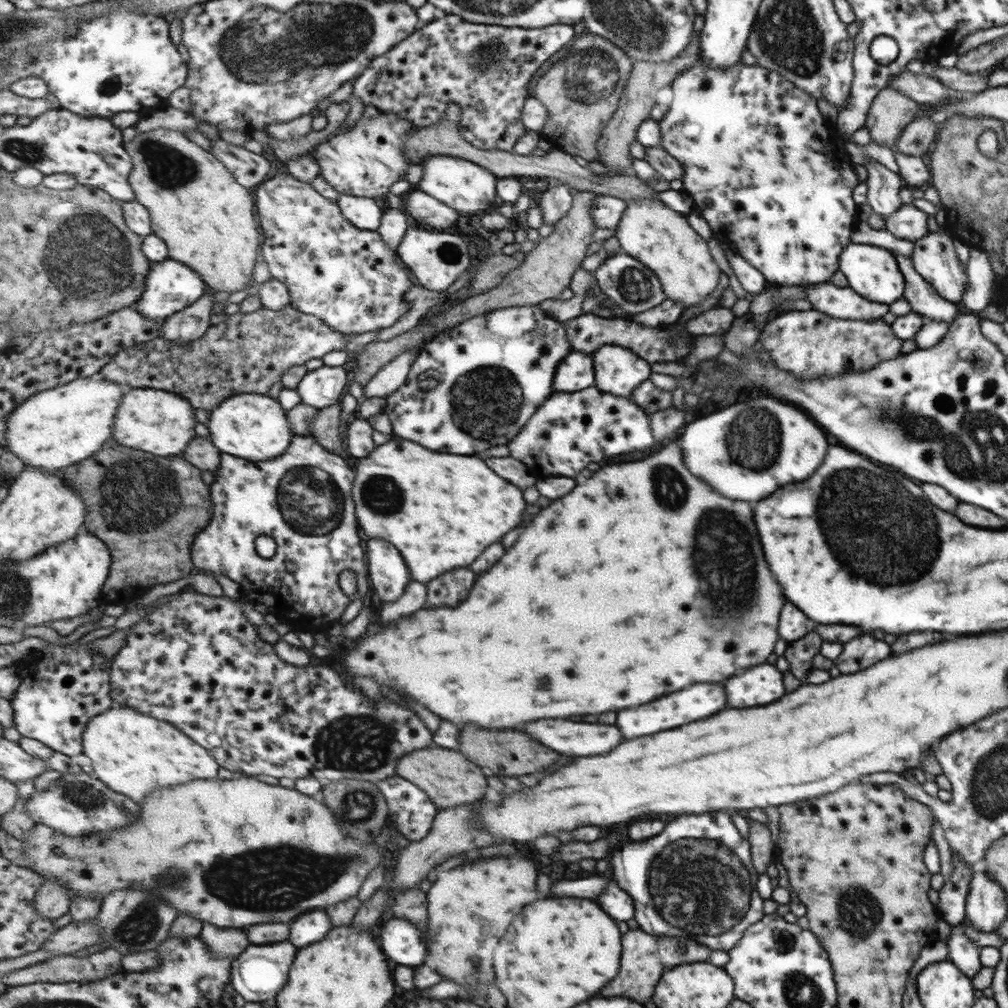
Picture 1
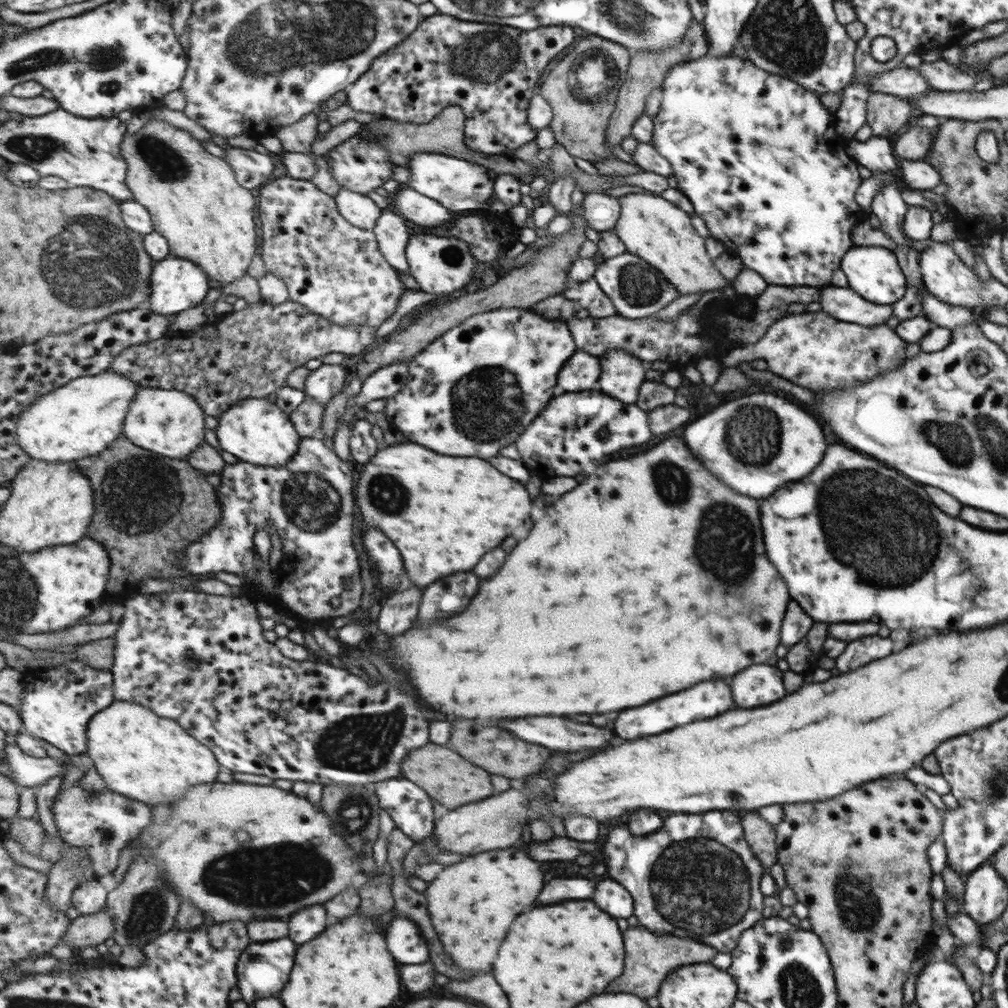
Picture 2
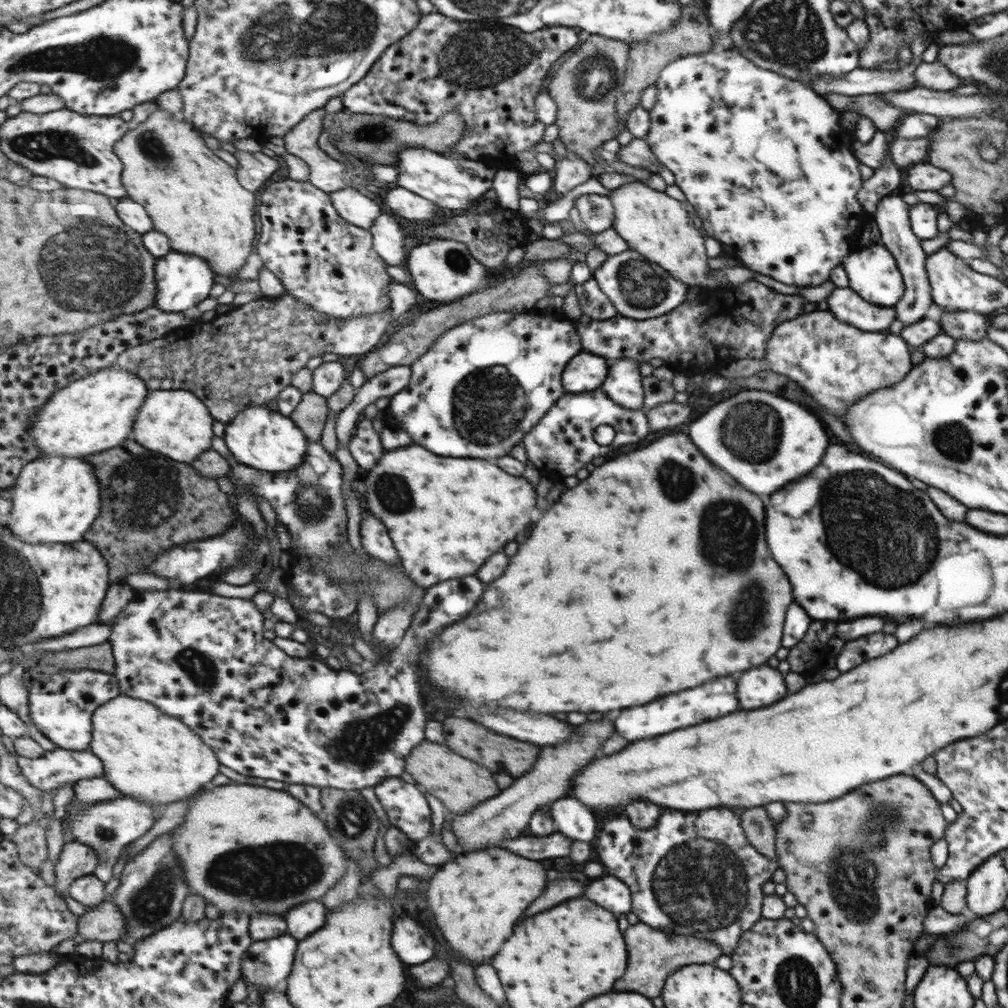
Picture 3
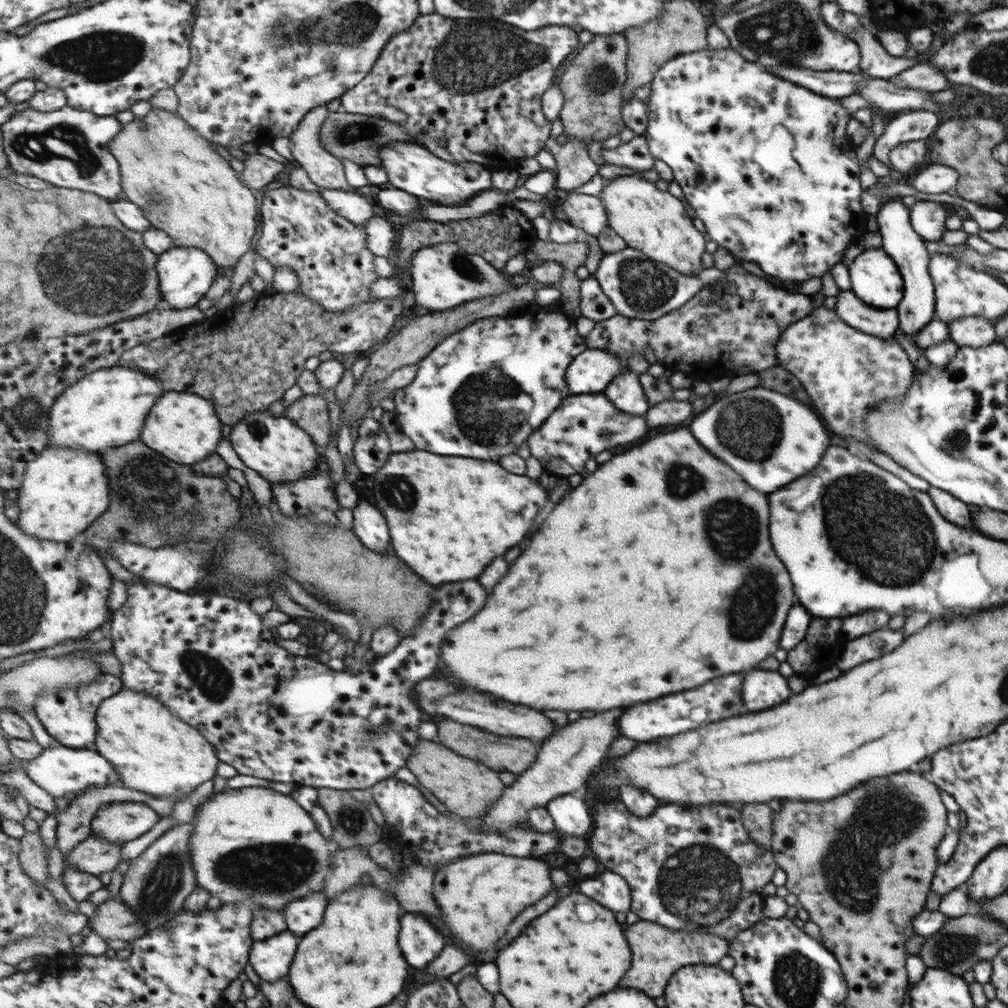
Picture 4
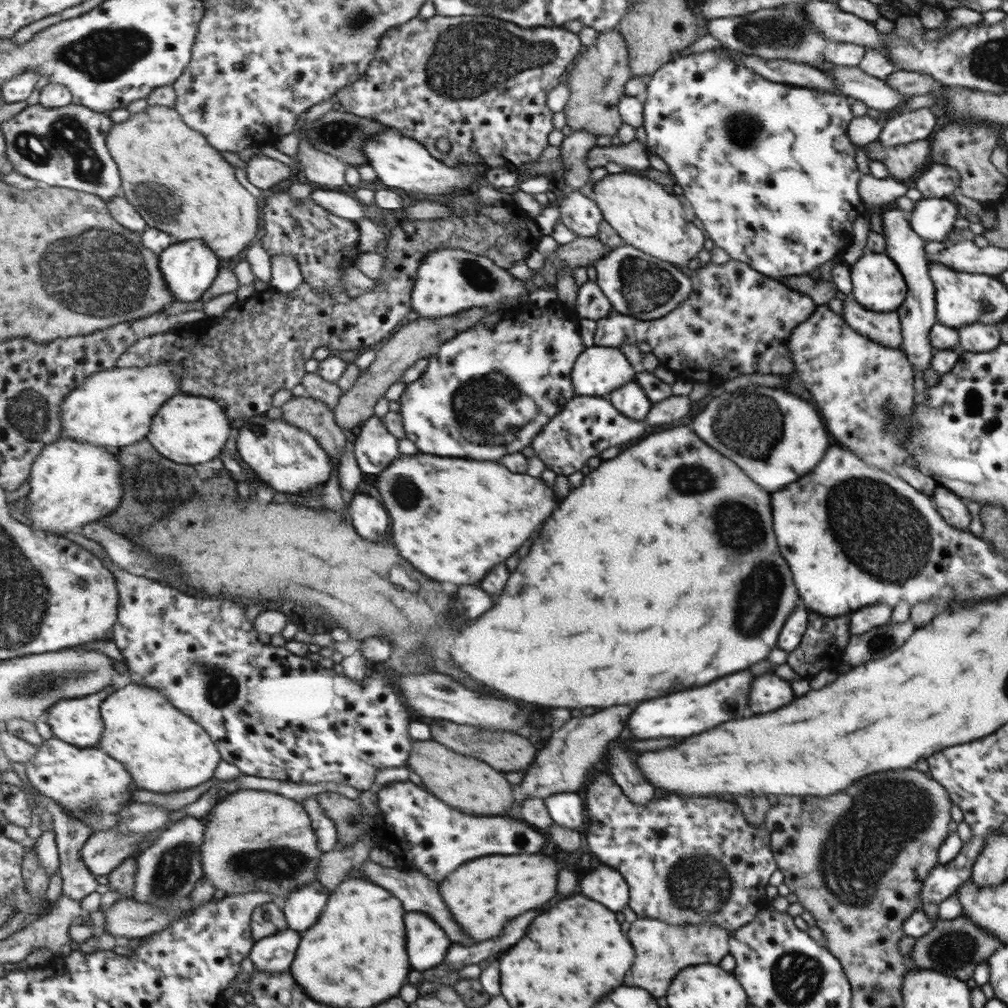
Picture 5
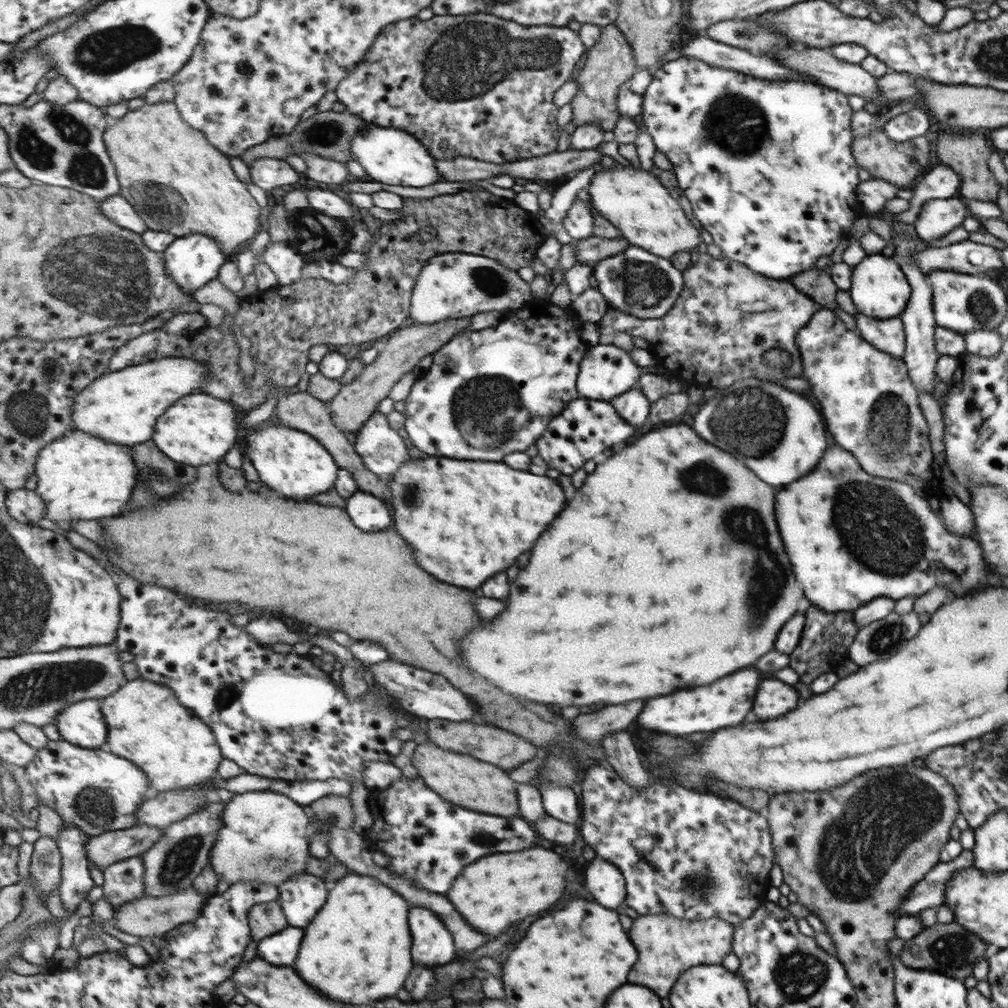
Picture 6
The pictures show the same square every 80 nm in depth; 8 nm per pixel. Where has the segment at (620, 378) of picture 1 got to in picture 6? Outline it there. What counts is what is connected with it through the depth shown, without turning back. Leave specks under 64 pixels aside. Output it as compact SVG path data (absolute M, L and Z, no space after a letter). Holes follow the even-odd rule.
M637 387L616 396L609 401L615 412L631 426L645 430L648 415L651 413L651 401Z

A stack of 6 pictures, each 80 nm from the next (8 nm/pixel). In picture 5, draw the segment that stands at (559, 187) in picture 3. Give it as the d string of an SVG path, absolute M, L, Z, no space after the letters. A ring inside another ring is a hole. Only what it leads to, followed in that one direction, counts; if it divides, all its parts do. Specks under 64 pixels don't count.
M575 131L561 143L561 157L566 160L564 183L575 190L589 180L590 166L585 166L585 153L595 147L596 136L590 132Z

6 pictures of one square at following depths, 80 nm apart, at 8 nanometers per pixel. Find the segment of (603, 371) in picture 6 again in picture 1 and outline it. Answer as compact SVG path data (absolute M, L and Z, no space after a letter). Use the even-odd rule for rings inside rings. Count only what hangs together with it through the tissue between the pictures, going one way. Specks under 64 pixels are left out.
M571 351L556 372L555 388L561 392L579 392L593 384L593 369L589 354Z

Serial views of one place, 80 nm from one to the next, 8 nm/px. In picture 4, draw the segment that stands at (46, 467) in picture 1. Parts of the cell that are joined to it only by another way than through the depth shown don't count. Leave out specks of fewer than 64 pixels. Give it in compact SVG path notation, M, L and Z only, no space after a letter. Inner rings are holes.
M120 366L100 369L72 384L56 400L50 414L50 446L101 453L139 439L158 398L166 393L164 380Z

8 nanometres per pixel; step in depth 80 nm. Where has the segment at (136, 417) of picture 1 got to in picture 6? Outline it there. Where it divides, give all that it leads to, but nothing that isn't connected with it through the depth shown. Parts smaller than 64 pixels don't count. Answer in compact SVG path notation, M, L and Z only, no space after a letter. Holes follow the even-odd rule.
M205 392L193 393L184 396L177 404L165 412L161 424L157 424L157 436L153 440L157 446L177 462L191 466L213 464L225 458L225 454L236 446L239 440L239 415L240 412L231 401Z

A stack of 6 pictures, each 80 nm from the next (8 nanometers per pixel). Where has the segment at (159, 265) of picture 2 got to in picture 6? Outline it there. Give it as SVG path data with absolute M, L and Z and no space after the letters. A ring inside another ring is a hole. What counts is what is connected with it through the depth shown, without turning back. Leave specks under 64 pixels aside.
M203 234L176 238L175 242L170 244L169 249L162 254L162 259L175 284L183 292L187 292L191 296L194 296L197 290L201 290L203 286L207 286L209 282L213 282L213 280L219 277L221 267L228 262L227 255L221 250L219 242L213 240L211 236L205 236Z

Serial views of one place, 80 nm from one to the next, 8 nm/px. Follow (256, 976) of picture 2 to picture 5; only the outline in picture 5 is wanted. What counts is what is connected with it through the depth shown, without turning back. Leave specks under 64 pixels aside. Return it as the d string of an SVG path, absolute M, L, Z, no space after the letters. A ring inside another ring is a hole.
M284 930L256 941L249 957L263 973L276 975L290 971L300 942L299 932Z

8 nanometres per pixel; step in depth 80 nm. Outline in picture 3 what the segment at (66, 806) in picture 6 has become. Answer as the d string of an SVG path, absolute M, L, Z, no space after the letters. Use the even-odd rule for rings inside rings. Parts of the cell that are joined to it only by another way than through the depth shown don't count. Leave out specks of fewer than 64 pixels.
M62 749L46 751L41 758L29 758L16 753L17 764L30 783L41 791L56 792L65 784L79 780L105 777L105 764L91 750Z

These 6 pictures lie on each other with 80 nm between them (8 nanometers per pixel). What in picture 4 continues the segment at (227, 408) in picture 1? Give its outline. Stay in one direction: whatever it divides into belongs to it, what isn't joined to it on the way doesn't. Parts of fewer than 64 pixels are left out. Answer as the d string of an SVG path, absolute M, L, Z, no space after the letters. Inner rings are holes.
M267 411L251 412L233 425L229 435L237 454L245 464L269 482L294 482L320 468L322 449L296 421L283 415L275 417Z

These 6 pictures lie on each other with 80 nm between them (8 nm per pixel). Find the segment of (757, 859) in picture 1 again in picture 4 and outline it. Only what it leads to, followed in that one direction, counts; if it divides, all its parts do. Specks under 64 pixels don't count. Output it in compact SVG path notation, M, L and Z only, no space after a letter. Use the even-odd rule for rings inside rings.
M765 803L741 804L741 816L749 840L769 848L774 845L772 813Z

